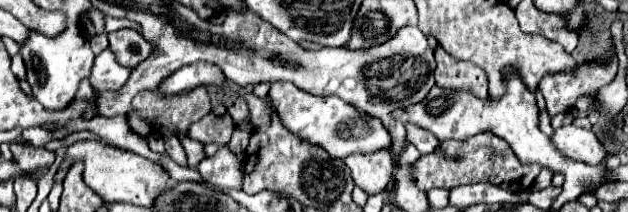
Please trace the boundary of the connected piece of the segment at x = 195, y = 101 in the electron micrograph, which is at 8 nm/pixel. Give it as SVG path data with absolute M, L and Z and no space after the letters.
M205 87L191 89L191 93L179 93L179 97L163 97L163 93L143 91L133 99L133 109L127 121L131 129L141 137L163 137L165 133L175 133L175 131L187 133L187 127L203 119L209 111L211 111L211 103Z

